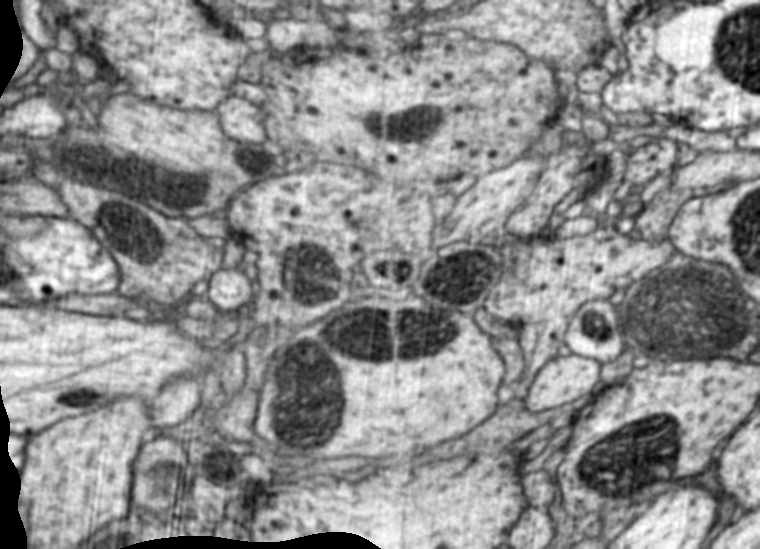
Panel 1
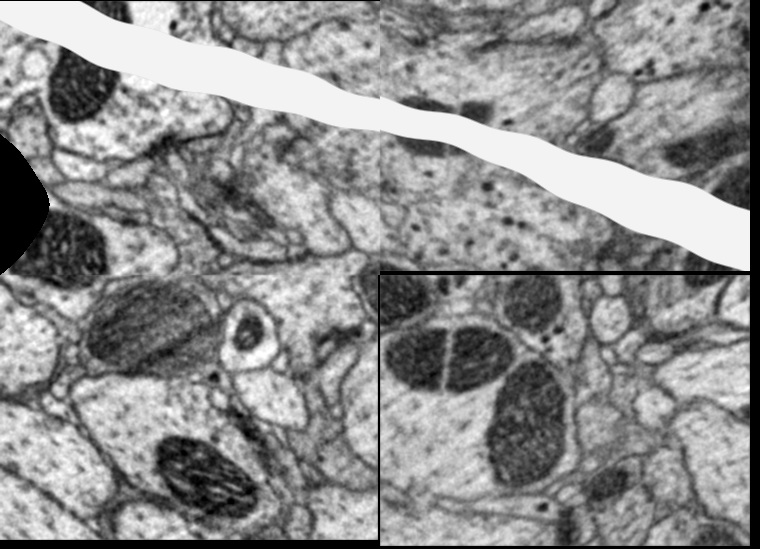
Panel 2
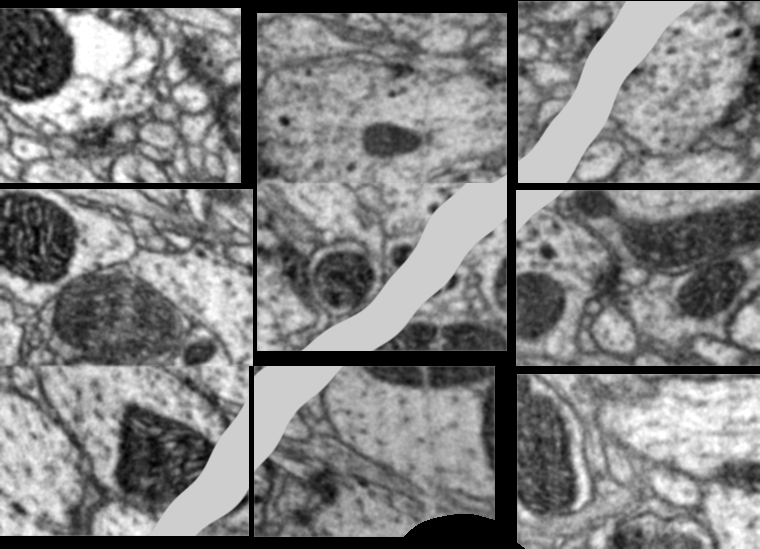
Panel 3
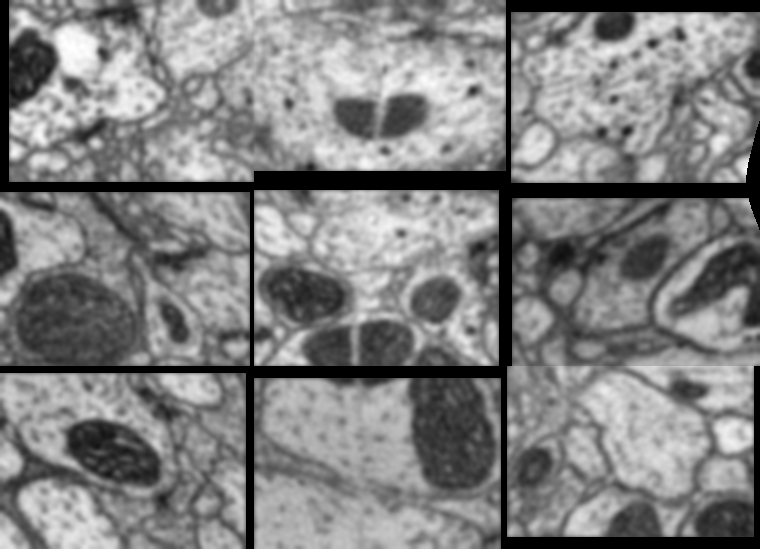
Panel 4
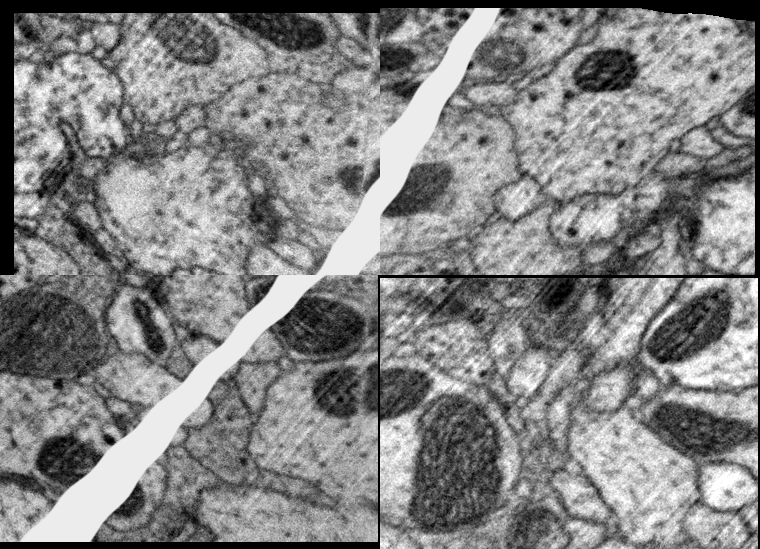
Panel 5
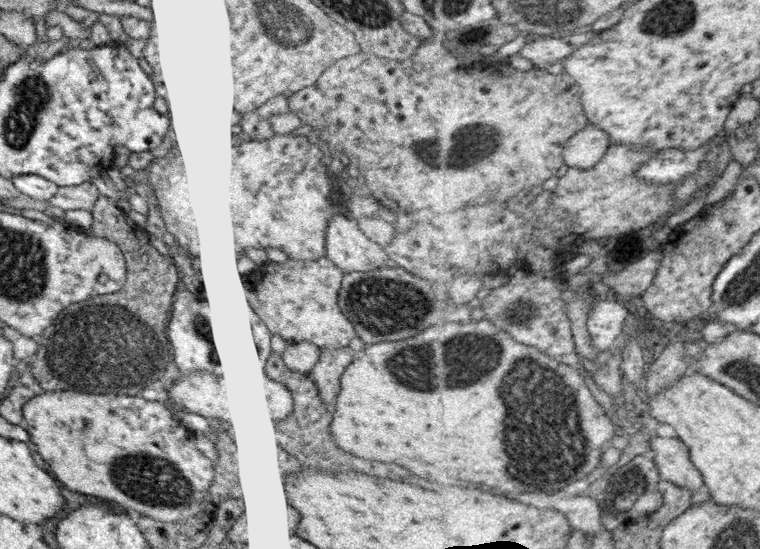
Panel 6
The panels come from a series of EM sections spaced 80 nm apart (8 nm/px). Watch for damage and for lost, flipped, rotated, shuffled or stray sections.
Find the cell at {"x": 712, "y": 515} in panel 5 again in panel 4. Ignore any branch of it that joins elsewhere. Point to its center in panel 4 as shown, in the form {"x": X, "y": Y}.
{"x": 722, "y": 474}

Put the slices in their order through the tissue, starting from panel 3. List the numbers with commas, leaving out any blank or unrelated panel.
3, 1, 2, 4, 6, 5

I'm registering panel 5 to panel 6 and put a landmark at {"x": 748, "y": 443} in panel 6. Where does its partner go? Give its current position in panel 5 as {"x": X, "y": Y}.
{"x": 662, "y": 489}

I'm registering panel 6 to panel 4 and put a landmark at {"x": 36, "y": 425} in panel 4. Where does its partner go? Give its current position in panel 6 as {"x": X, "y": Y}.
{"x": 78, "y": 463}

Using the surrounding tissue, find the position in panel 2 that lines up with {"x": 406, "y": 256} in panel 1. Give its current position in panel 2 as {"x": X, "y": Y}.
{"x": 434, "y": 266}

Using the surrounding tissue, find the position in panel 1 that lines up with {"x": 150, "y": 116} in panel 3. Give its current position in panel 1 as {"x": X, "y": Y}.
{"x": 637, "y": 102}

